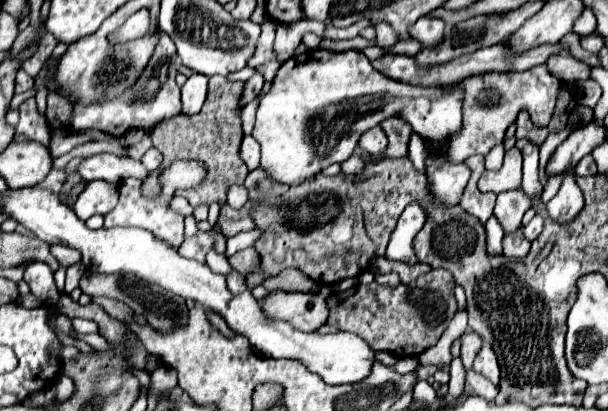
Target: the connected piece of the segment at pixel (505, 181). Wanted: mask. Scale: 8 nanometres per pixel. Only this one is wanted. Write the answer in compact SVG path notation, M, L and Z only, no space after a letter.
M512 148L504 156L504 166L496 172L484 172L484 176L478 182L478 188L482 192L496 192L518 188L522 182L522 152L518 148Z

